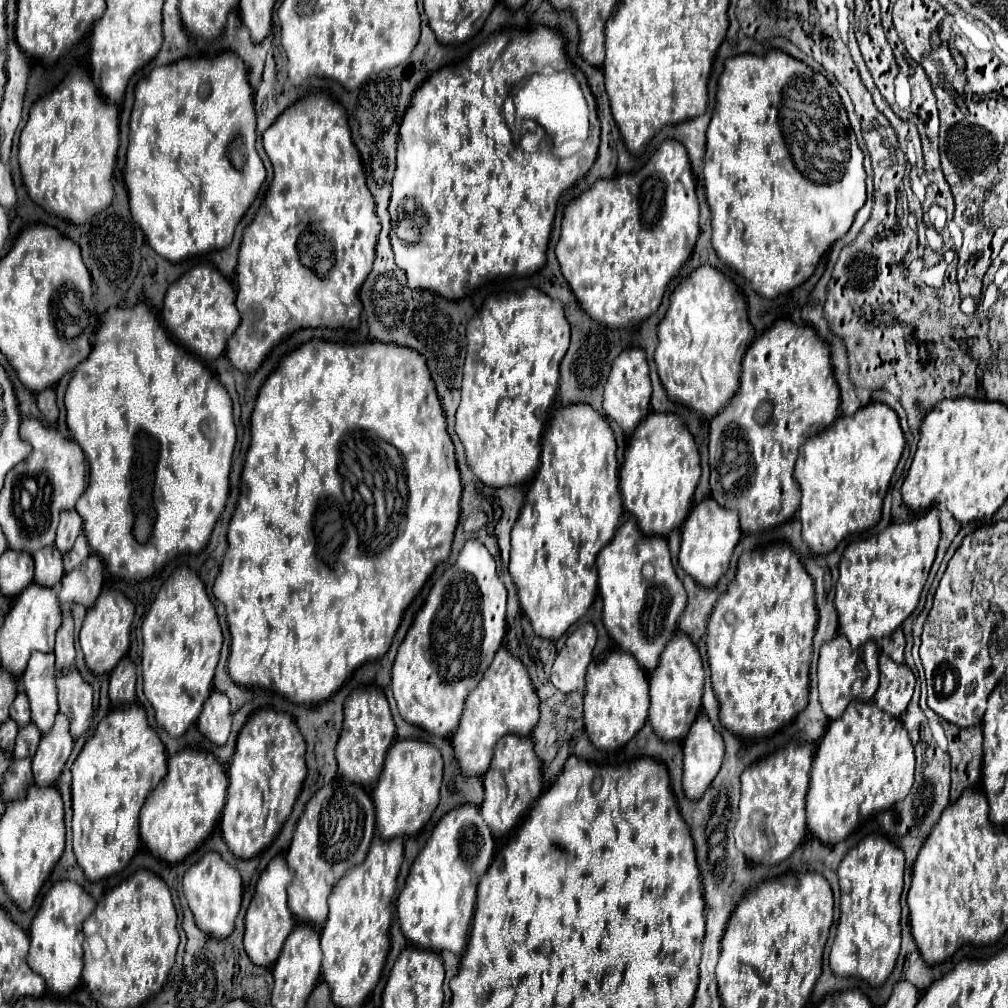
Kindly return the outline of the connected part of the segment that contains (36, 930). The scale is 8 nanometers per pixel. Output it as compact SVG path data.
M62 879L54 883L52 889L46 893L38 913L32 919L28 965L46 981L48 989L54 991L56 995L72 993L80 981L82 955L84 955L82 923L86 917L92 915L94 909L96 909L96 901L78 883L70 879Z

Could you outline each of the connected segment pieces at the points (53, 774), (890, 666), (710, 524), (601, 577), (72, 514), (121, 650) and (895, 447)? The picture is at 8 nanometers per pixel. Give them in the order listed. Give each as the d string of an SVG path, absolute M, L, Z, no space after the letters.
M58 713L52 729L42 735L36 755L32 759L34 783L38 787L56 785L68 761L68 755L72 751L72 743L74 743L74 737L68 731L68 717Z
M880 655L880 687L874 695L876 705L892 717L900 717L914 693L914 673L904 663L894 663L890 657Z
M704 499L684 521L682 527L682 541L680 541L680 557L678 563L680 567L696 579L702 587L714 587L718 579L726 573L732 551L740 539L740 525L738 525L738 515L736 511L722 509L714 499Z
M628 517L618 527L612 543L600 551L596 567L608 635L622 651L634 655L642 669L652 671L686 607L686 591L674 573L666 539L660 535L642 535L636 527L636 519Z
M74 509L72 511L62 511L54 545L58 547L60 553L66 553L66 551L72 549L72 545L74 545L74 541L76 541L76 537L80 533L82 533L82 519L80 519L80 515Z
M104 587L100 599L96 599L94 607L88 609L84 625L80 629L80 647L86 659L86 665L92 673L110 673L116 663L126 655L130 645L130 625L134 619L134 603L112 587Z
M868 403L860 407L854 415L840 415L832 427L816 433L808 439L800 451L796 461L796 481L802 489L800 503L800 523L802 523L802 539L808 543L814 555L828 555L836 549L836 545L854 533L872 529L882 513L882 501L890 487L890 479L894 469L902 457L906 439L898 423L898 415L884 403Z

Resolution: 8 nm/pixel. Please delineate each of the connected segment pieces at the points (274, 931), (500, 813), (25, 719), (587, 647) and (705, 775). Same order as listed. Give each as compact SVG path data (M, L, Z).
M276 855L268 863L268 867L262 871L262 875L256 883L252 903L250 903L246 917L244 917L244 927L246 927L244 949L254 965L264 965L264 967L274 965L274 961L278 959L278 953L282 949L284 939L288 937L288 933L294 927L294 917L286 905L286 889L288 889L290 879L292 879L292 871L290 871L286 859L282 855Z
M506 735L504 739L500 739L490 769L484 773L484 789L486 795L480 809L492 835L498 839L512 833L542 793L542 763L534 751L534 743L530 737Z
M22 691L18 693L18 697L16 697L14 703L12 703L10 717L12 717L20 727L24 727L24 725L30 723L30 707L28 707L28 699L26 699L26 695L24 695Z
M592 623L580 625L568 639L564 649L558 653L550 681L562 693L584 691L586 667L592 661L592 651L596 645L596 629Z
M700 713L684 737L684 779L682 787L688 799L700 799L716 777L722 757L724 741L712 727L706 713Z

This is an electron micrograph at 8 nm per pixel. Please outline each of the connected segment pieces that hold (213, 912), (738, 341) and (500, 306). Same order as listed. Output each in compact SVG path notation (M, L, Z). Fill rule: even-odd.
M210 851L200 861L190 865L190 869L184 873L184 895L190 911L194 913L196 925L204 929L204 933L224 939L234 931L234 919L242 901L242 879L238 869L230 867L220 853Z
M710 265L692 271L670 295L670 307L658 325L654 361L668 397L714 417L738 389L740 363L750 341L748 307L738 287Z
M526 289L522 293L508 293L508 295L492 295L482 303L480 311L468 321L466 339L468 339L468 347L466 347L466 363L464 363L464 375L462 375L462 399L460 399L460 407L456 411L456 433L466 449L468 465L472 467L474 475L488 487L524 485L534 479L538 465L540 465L540 441L542 441L548 413L550 413L550 407L554 403L556 389L558 389L558 367L560 367L560 361L566 355L568 343L570 343L570 325L564 315L564 305L556 299L550 299L546 293L542 293L538 289Z

